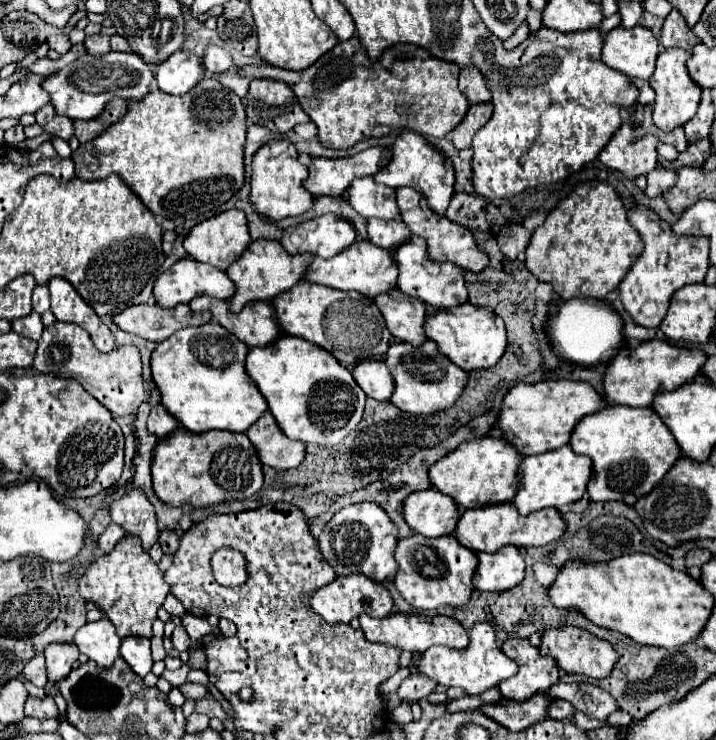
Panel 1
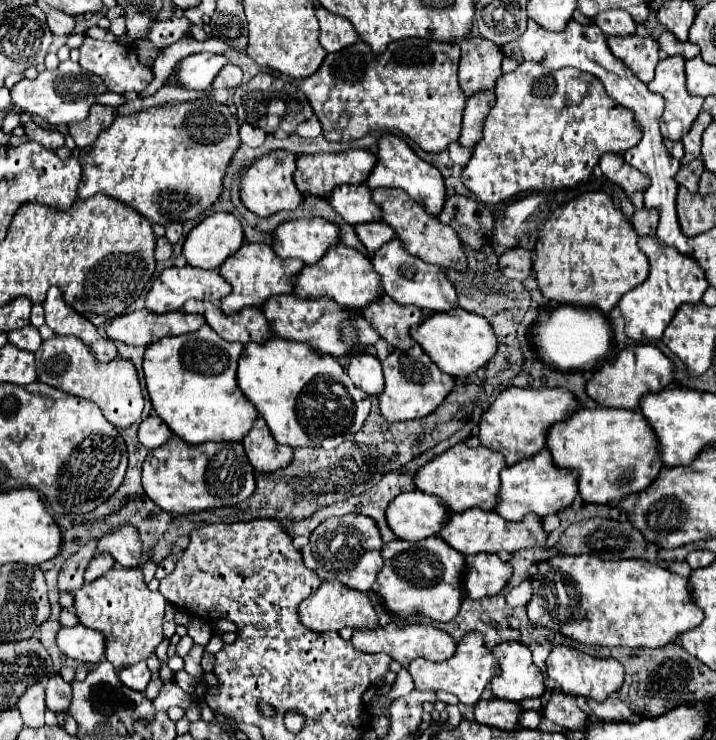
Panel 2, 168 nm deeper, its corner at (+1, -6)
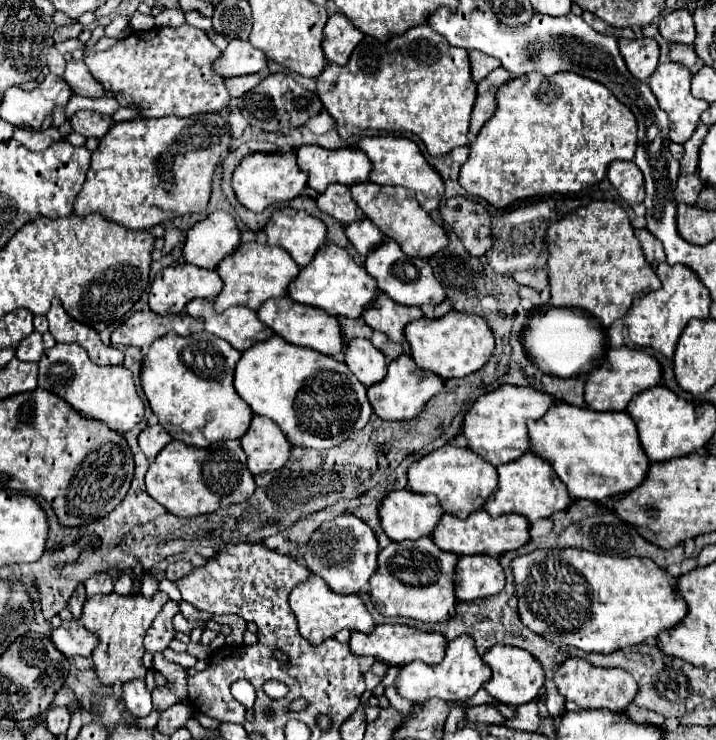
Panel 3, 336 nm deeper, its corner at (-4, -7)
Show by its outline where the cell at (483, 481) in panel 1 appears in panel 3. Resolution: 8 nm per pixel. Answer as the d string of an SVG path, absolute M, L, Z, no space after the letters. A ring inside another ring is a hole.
M443 446L433 450L431 454L423 456L419 462L413 462L407 472L409 478L409 490L417 494L435 494L443 506L445 512L467 518L473 510L479 510L485 506L485 500L491 496L491 492L497 488L497 470L487 460L471 452L469 448L459 446Z

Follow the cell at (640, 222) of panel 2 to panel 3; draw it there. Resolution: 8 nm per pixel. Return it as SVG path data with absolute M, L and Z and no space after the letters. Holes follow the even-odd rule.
M637 228L637 230L635 230L635 236L637 236L637 240L639 240L641 246L643 246L643 252L645 252L647 262L653 262L653 260L663 262L663 260L665 260L665 252L663 252L663 248L661 248L661 242L659 242L647 228Z

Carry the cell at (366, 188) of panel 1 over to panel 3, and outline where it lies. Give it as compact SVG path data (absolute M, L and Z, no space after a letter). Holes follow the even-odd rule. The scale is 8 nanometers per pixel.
M333 184L333 188L327 188L323 194L319 194L317 206L345 226L365 218L365 214L351 196L351 188L345 188L345 184Z

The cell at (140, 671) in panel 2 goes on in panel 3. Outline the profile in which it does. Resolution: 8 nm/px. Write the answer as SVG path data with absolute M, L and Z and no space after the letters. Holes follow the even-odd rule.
M145 678L125 682L123 684L123 700L127 704L127 710L133 712L133 716L147 716L153 710L151 692L147 690Z

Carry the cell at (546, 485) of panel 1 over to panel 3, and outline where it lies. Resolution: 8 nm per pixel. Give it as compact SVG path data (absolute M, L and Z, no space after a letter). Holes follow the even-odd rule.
M527 452L519 460L497 466L497 472L499 472L499 486L485 502L485 510L491 516L521 514L529 522L533 522L543 518L551 518L555 512L565 510L571 504L569 492L567 492L565 484L561 484L561 480L555 476L549 460L535 456L533 452Z

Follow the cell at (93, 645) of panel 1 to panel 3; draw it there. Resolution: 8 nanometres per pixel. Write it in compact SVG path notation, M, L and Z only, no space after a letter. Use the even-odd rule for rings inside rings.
M77 620L63 622L59 628L55 628L51 640L55 648L67 658L73 658L73 656L87 658L99 644L99 638L93 632L89 632L85 626L81 626Z

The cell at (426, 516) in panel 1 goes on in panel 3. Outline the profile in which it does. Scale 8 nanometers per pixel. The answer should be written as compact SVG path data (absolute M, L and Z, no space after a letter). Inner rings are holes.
M395 490L381 502L381 526L393 542L429 536L441 516L443 508L433 494Z

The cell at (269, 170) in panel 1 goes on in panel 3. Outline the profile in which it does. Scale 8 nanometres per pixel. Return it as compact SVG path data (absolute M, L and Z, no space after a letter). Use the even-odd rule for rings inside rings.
M273 152L273 154L249 154L233 172L233 190L241 206L251 212L263 212L275 202L287 202L297 198L307 186L305 172L297 168L293 152Z

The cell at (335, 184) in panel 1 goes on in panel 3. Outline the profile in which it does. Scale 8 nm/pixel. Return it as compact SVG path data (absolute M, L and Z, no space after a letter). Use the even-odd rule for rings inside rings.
M297 148L297 166L307 172L307 186L319 194L327 186L339 184L361 184L369 180L373 170L371 160L359 148L341 148L337 152L325 152L325 148Z

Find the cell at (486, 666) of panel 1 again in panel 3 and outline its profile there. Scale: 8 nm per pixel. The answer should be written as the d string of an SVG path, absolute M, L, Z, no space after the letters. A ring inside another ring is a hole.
M459 636L447 644L443 662L439 662L435 666L429 666L421 660L409 662L401 668L401 674L397 676L395 682L397 682L399 694L413 702L421 702L427 698L441 698L441 700L453 702L453 700L473 698L477 694L477 690L483 688L483 684L489 678L491 678L491 668L479 656L479 652L475 648L475 640L471 636Z

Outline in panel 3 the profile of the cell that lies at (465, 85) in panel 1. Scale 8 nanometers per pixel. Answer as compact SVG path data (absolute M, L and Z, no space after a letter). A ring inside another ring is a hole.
M471 50L469 52L469 60L471 60L471 78L475 84L479 84L483 78L487 78L487 74L495 68L501 66L501 62L497 58L491 58L491 56L485 56L477 50Z

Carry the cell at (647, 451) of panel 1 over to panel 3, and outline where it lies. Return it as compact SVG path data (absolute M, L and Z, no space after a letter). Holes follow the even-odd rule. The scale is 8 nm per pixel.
M557 402L541 420L529 422L531 450L547 458L569 490L571 498L601 502L603 498L635 490L647 478L651 460L639 444L633 418L627 412L593 412Z

